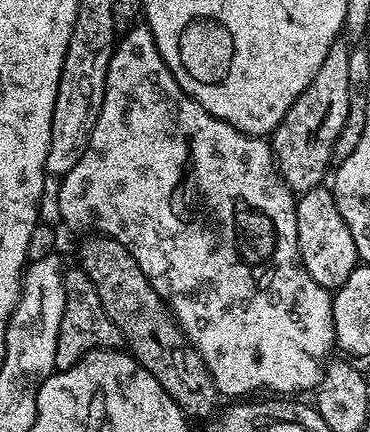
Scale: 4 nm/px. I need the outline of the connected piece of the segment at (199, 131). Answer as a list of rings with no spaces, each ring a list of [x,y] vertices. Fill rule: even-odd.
[[[139,24],[133,30],[123,31],[122,37],[117,41],[112,55],[110,56],[110,64],[106,72],[106,88],[104,89],[104,99],[102,100],[102,112],[98,112],[98,120],[94,124],[94,132],[88,141],[86,152],[82,152],[82,160],[78,160],[78,164],[74,164],[74,168],[66,175],[59,179],[60,182],[60,195],[57,196],[56,202],[60,205],[60,218],[72,230],[97,230],[97,235],[103,236],[105,239],[117,242],[125,246],[128,251],[134,256],[134,260],[138,264],[138,268],[142,268],[142,272],[150,280],[150,284],[158,292],[158,296],[163,298],[168,303],[168,309],[172,311],[172,315],[176,317],[180,327],[184,329],[184,335],[187,336],[192,345],[195,346],[196,351],[202,356],[202,360],[206,364],[206,368],[210,372],[210,376],[214,380],[217,391],[221,395],[229,394],[232,400],[240,400],[248,394],[251,390],[260,390],[265,386],[268,390],[277,390],[277,395],[280,396],[296,396],[299,390],[311,391],[316,383],[320,381],[322,373],[322,363],[329,357],[328,349],[333,349],[333,326],[332,326],[332,299],[333,295],[327,290],[323,290],[313,278],[306,272],[306,268],[300,262],[300,249],[298,248],[298,220],[296,219],[296,199],[297,195],[284,183],[283,178],[280,177],[279,170],[276,169],[275,161],[272,157],[271,145],[263,137],[244,134],[241,130],[236,130],[230,124],[226,124],[220,118],[216,118],[210,112],[206,112],[202,107],[188,95],[185,90],[180,87],[178,80],[174,80],[174,76],[170,72],[170,68],[162,60],[162,56],[156,47],[154,36],[148,30],[147,25]]]

